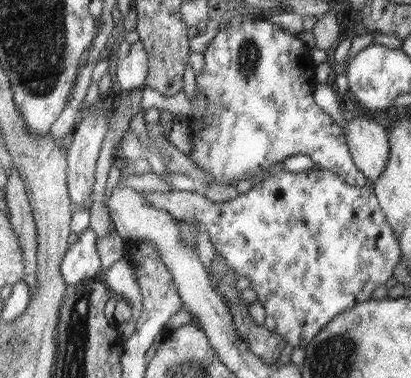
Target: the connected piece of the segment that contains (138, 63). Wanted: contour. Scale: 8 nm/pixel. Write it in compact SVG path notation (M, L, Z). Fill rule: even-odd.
M141 41L131 45L129 56L117 64L115 90L122 93L143 90L148 74L148 55Z

